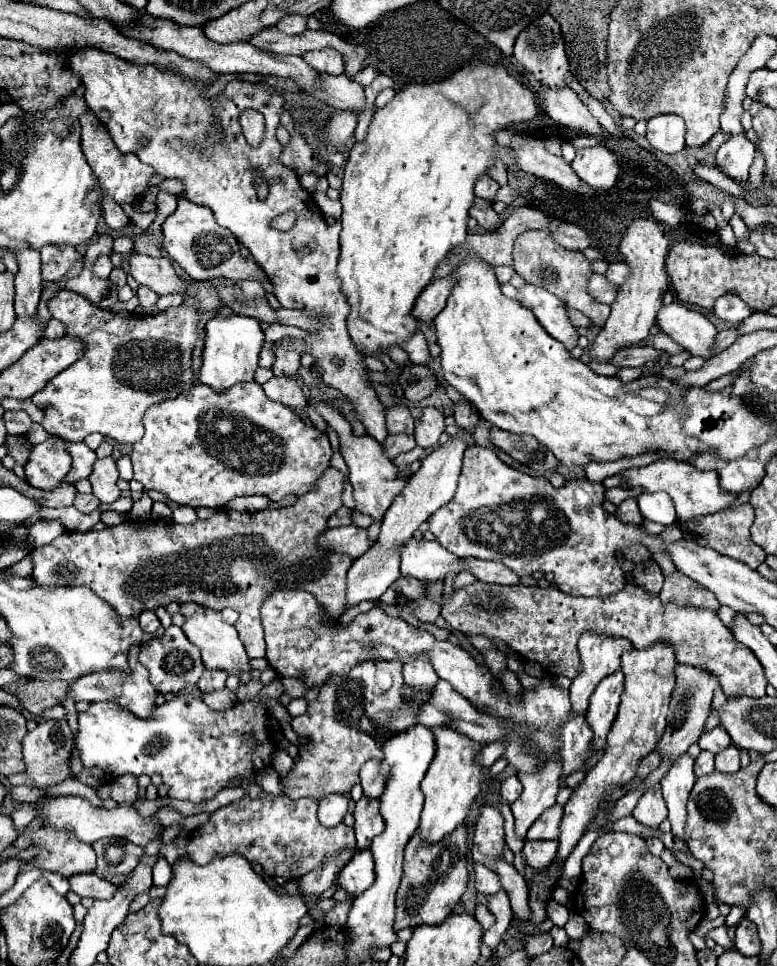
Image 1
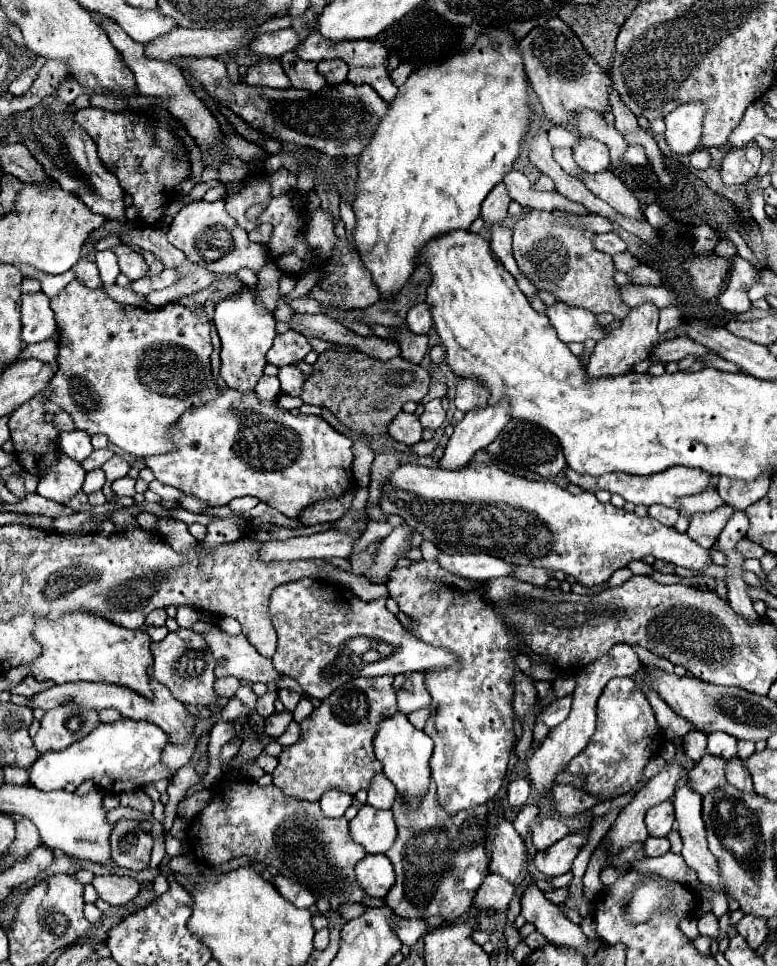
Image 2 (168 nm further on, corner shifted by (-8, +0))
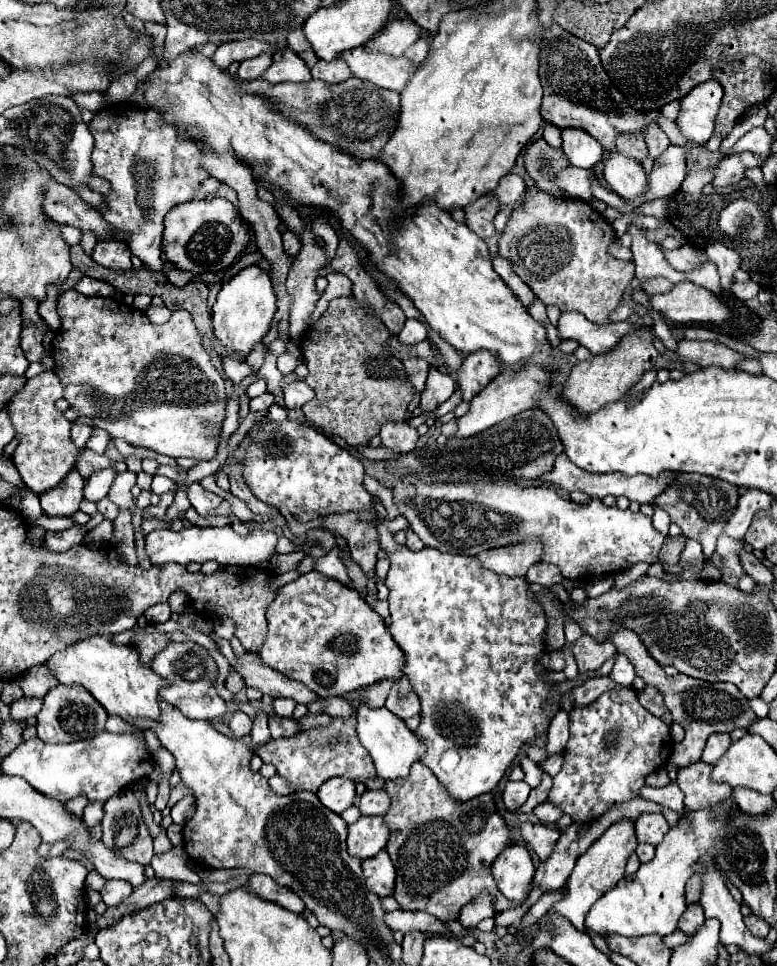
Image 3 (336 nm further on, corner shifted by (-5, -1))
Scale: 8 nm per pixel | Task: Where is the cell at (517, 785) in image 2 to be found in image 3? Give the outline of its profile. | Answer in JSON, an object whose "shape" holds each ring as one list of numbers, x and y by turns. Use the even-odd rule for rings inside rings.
{"shape":[[508,781,502,797,504,797,506,809,514,811,526,803,528,795,530,795,530,785,526,781]]}

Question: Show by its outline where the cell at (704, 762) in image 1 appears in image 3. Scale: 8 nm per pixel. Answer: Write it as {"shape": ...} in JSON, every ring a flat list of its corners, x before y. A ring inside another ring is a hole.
{"shape":[[696,761,692,765,678,769,676,785,682,789,684,805,690,811,706,809,732,795,732,787,726,783,712,781,710,773,712,773,712,765,704,761]]}

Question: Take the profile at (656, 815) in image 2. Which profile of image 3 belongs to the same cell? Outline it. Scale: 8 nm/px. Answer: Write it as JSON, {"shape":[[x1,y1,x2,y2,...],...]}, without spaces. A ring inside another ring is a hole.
{"shape":[[642,813,636,819,636,837,638,843,652,843,658,845,664,835,668,833,668,823,662,813]]}

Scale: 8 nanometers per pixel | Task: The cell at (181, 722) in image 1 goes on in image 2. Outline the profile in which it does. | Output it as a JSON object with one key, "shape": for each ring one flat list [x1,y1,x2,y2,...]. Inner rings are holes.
{"shape":[[117,720,111,724,97,724,97,728,83,740,77,740,61,752,39,754,39,760,29,768,29,782,45,792,65,790,75,792,79,784,91,780,109,794,135,790,161,778,171,778,171,770,161,764,161,750,167,744,167,734,151,722]]}

